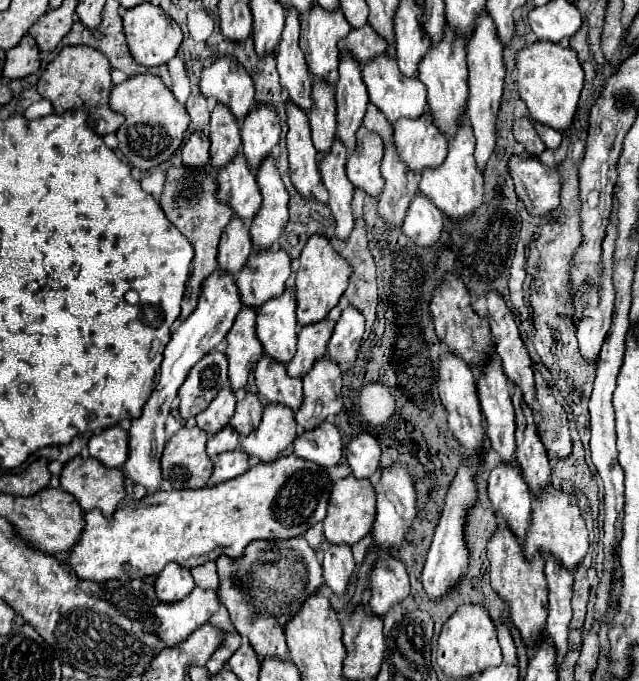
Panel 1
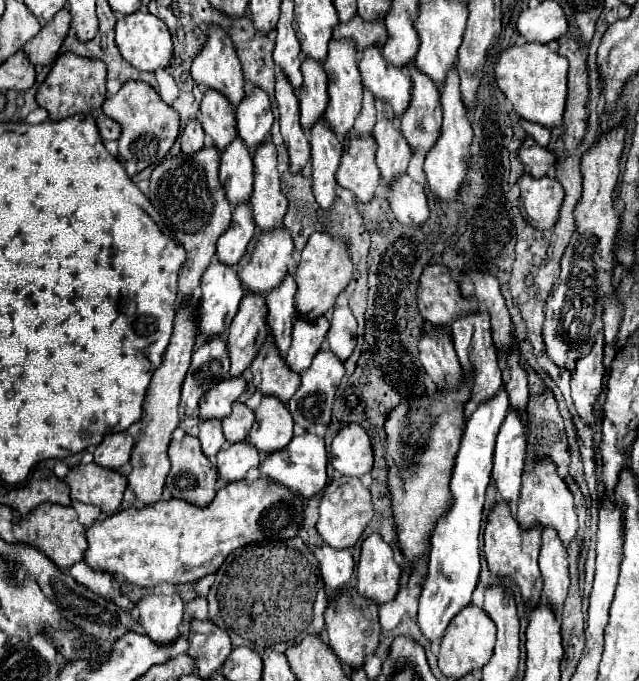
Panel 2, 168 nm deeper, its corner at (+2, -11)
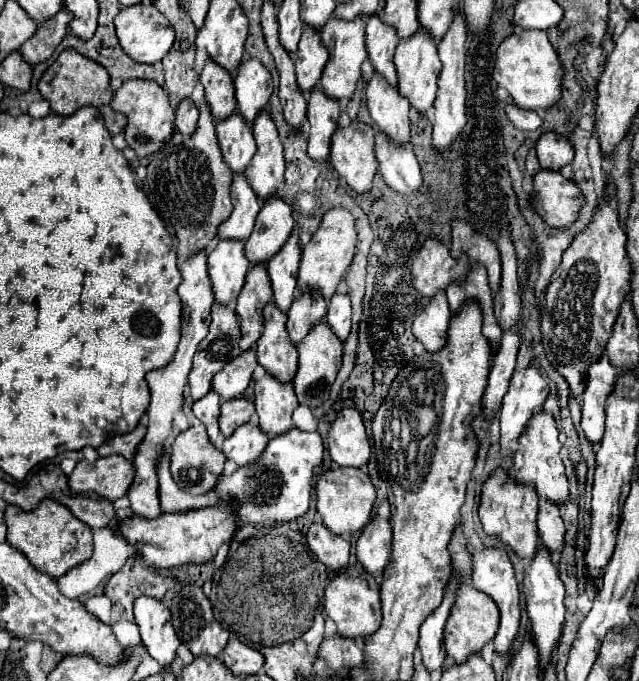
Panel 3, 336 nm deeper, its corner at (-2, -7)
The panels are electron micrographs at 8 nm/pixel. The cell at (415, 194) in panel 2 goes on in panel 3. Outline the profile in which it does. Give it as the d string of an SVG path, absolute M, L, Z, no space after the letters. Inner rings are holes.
M376 131L374 143L376 143L374 153L380 163L378 169L384 181L402 195L416 191L422 185L422 173L414 151L404 145L390 143L390 139L382 135L382 131Z

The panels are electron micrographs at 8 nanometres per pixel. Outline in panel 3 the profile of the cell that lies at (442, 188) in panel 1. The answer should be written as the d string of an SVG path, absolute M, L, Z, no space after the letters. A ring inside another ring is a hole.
M462 7L454 11L454 21L442 41L438 43L438 57L442 61L442 71L438 75L438 93L434 101L434 133L432 133L432 145L436 149L446 149L454 139L460 135L462 127L466 125L466 85L464 85L464 57L466 57L466 39L468 39L468 27L464 21Z

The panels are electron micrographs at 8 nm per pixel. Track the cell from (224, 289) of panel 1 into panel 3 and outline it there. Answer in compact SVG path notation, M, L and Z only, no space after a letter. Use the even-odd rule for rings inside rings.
M220 239L208 253L208 275L218 303L234 303L248 269L250 261L244 255L244 241Z

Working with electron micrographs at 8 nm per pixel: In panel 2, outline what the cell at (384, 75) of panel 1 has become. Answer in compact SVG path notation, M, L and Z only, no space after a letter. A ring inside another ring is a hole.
M378 47L366 49L358 67L364 89L368 89L376 99L392 105L394 117L402 117L412 99L412 81L404 75L404 71L390 67L382 59Z

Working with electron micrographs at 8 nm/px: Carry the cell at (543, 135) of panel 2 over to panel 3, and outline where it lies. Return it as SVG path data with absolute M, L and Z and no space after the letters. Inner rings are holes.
M506 105L506 117L520 131L536 131L542 125L542 117L536 111L526 111L516 105Z

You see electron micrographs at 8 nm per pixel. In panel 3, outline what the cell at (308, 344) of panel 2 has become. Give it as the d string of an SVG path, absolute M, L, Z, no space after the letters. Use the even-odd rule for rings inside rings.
M298 293L292 307L288 309L288 335L296 343L308 335L314 323L320 323L326 315L326 301L320 293Z

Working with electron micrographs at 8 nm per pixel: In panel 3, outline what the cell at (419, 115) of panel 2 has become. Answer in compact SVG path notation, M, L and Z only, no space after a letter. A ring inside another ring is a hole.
M420 27L412 37L400 39L396 53L394 53L394 65L398 73L398 89L402 91L402 95L406 95L410 105L416 107L420 113L428 113L434 105L434 95L438 89L436 79L438 79L438 71L442 65L438 63L436 43L430 37L430 33L424 31L424 27Z

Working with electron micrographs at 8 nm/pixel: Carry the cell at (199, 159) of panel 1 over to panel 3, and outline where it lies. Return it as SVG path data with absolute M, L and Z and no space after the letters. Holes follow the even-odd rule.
M182 99L180 105L178 105L178 109L176 109L176 121L174 121L174 125L186 137L186 135L192 135L192 131L196 127L196 121L198 121L198 109L196 109L196 105L190 99Z

